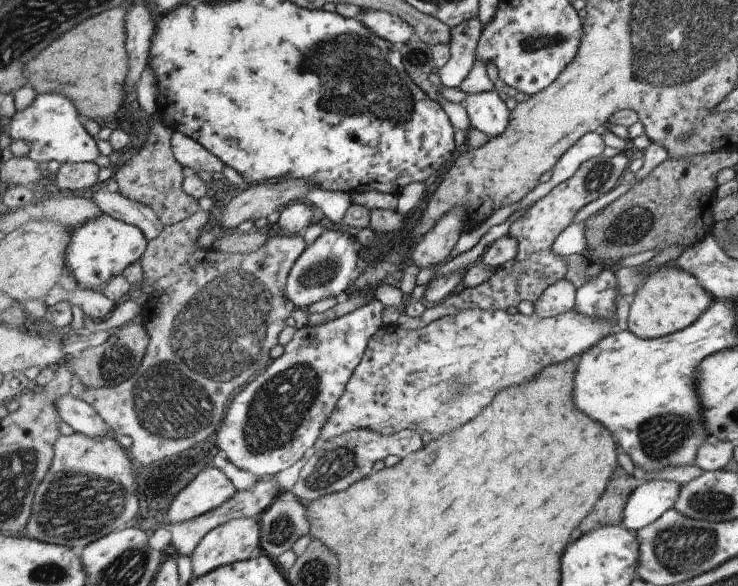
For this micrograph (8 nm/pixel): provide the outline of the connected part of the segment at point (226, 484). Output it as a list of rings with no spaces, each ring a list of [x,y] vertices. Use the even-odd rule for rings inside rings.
[[[203,469],[173,499],[165,522],[179,524],[214,511],[236,495],[238,488],[221,469]]]

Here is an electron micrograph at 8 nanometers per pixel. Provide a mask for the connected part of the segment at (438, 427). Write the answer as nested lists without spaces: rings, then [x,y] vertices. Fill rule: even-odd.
[[[459,309],[419,330],[405,330],[397,324],[383,325],[370,340],[362,362],[325,423],[319,444],[360,429],[382,435],[414,430],[418,433],[429,432],[434,438],[451,434],[477,418],[501,390],[533,382],[546,368],[573,360],[616,330],[615,313],[607,319],[599,319],[575,309],[546,319],[537,313],[527,316],[505,309]]]

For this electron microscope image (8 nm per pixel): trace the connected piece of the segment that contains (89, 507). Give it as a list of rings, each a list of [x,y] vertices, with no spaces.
[[[73,430],[71,434],[58,438],[55,452],[50,471],[39,485],[35,498],[35,516],[31,516],[25,535],[81,552],[88,544],[127,528],[127,524],[139,512],[139,498],[135,494],[133,478],[136,463],[133,462],[129,451],[121,446],[117,437],[92,437]]]

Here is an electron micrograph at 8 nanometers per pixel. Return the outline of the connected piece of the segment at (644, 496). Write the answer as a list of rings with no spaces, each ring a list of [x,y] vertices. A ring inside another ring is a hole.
[[[644,481],[627,499],[622,524],[631,531],[638,531],[654,523],[675,506],[686,484],[664,481]]]

